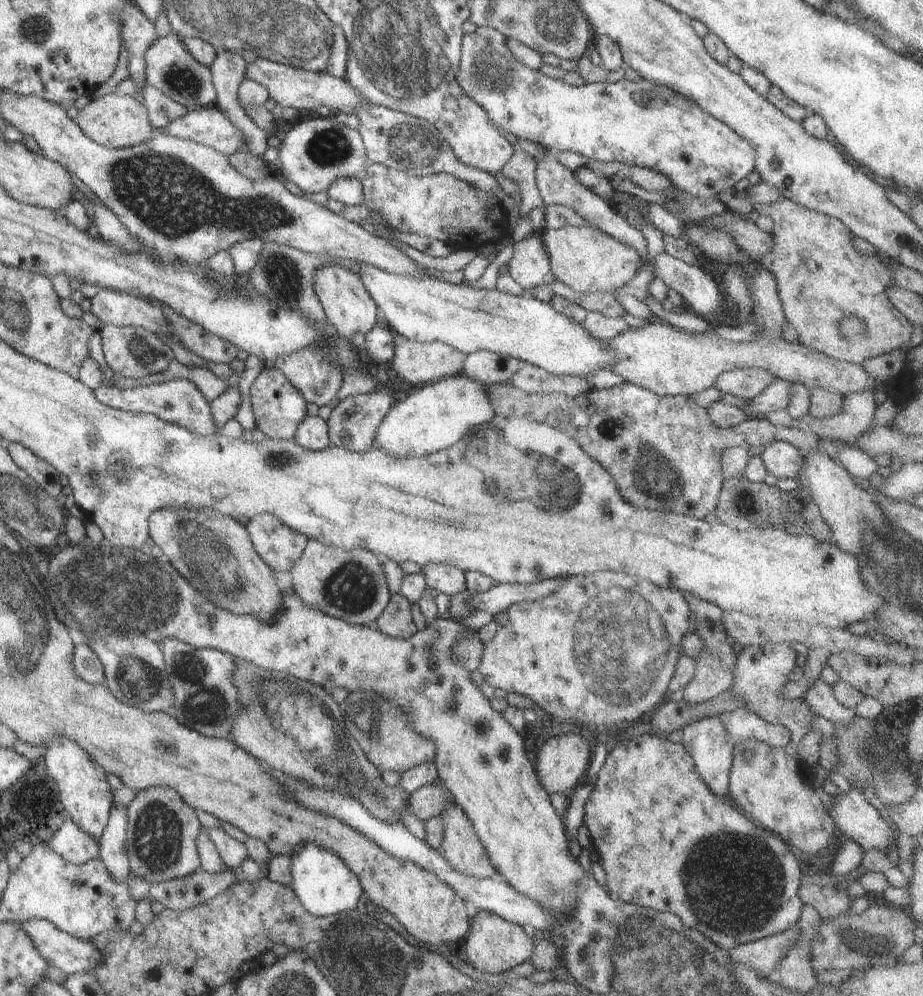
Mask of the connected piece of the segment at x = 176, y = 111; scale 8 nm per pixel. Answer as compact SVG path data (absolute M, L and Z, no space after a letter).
M148 84L143 92L143 105L147 108L148 118L157 131L164 129L189 111Z

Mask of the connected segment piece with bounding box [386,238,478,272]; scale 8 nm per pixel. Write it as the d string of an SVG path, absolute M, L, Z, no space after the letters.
M388 238L386 240L391 245L398 247L403 253L410 257L410 259L416 261L419 265L440 271L453 272L464 269L467 264L478 256L475 249L463 249L455 250L447 257L433 257L418 251L405 242L399 242L393 238Z

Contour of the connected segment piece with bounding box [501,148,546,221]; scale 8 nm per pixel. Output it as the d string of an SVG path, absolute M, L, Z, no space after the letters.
M522 149L513 150L510 160L501 170L504 178L514 180L519 186L521 205L519 220L528 215L533 208L546 208L535 183L535 160Z

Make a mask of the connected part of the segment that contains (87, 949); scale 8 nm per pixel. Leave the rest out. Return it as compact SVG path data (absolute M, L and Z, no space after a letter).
M29 919L14 924L28 934L34 948L49 965L67 975L89 972L101 963L100 951L90 940L75 939L47 920Z

